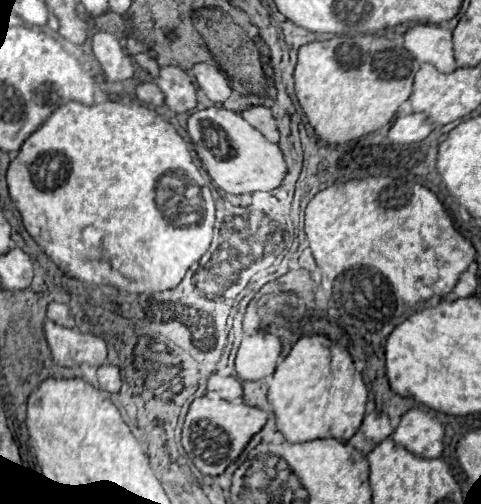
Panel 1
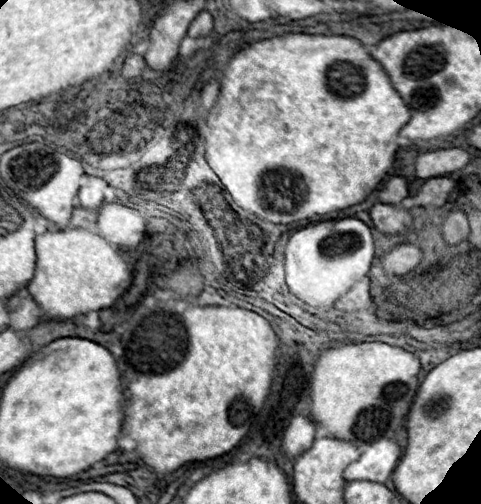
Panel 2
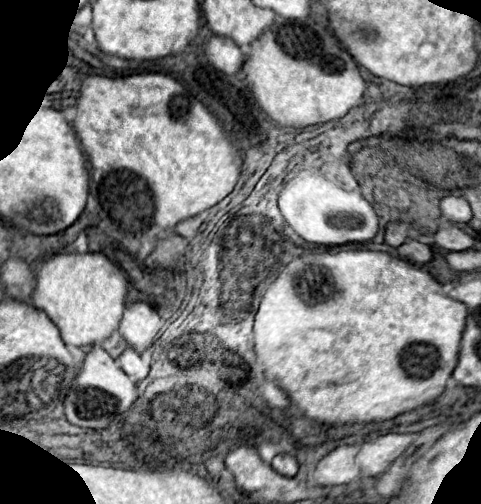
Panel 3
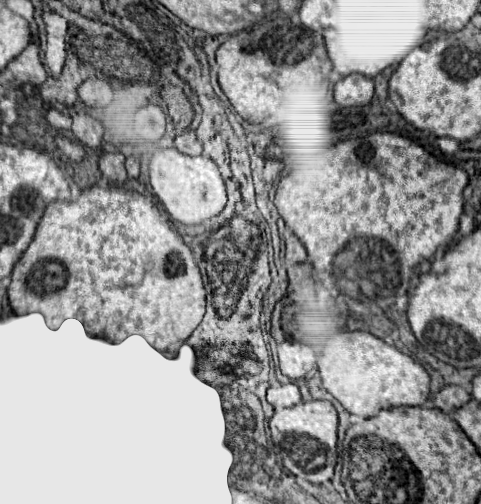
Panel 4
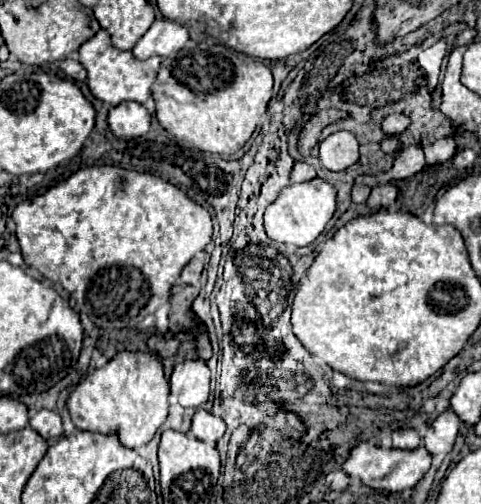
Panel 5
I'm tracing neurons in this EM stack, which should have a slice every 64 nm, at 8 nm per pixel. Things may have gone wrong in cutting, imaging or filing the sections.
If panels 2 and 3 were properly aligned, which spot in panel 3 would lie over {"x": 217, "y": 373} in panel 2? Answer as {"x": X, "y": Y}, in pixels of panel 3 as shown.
{"x": 171, "y": 155}

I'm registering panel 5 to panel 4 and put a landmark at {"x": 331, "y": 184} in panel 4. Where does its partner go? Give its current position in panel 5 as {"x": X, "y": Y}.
{"x": 158, "y": 214}

